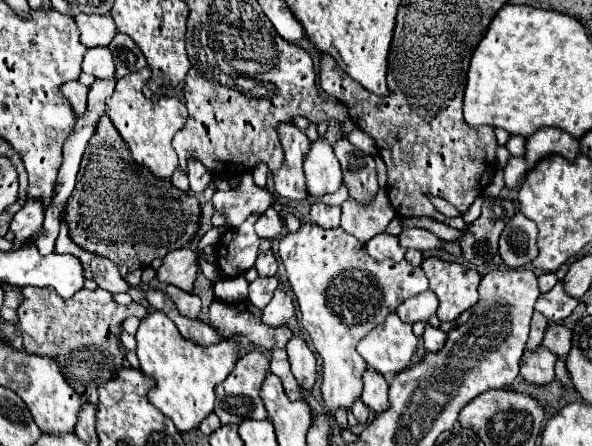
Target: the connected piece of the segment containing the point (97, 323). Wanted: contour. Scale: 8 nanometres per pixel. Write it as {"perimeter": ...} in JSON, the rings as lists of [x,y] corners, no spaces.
{"perimeter":[[[25,287],[23,303],[19,305],[19,327],[23,335],[23,349],[35,355],[47,355],[59,361],[67,383],[83,397],[83,401],[97,405],[97,389],[115,377],[123,363],[119,351],[119,333],[123,321],[135,315],[147,317],[141,303],[119,305],[105,289],[81,289],[71,299],[61,299],[51,287]]]}

